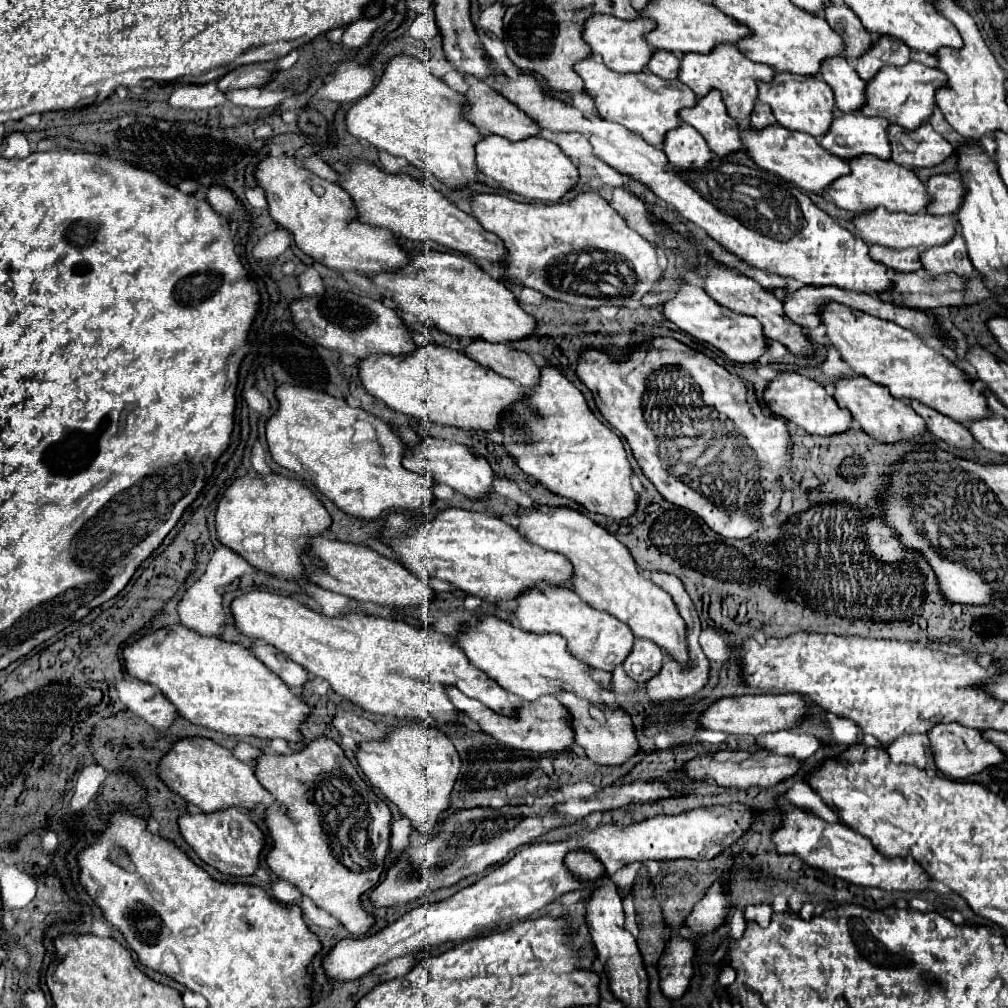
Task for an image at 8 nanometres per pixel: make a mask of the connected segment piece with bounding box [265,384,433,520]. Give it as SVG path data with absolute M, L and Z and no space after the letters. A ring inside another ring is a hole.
M281 384L275 388L275 398L279 402L279 408L275 414L269 416L265 428L267 428L267 444L273 460L305 480L313 482L331 502L335 502L341 510L357 516L357 518L379 518L385 516L389 510L423 510L433 502L433 476L431 474L417 474L411 470L405 470L401 466L405 444L401 438L377 416L349 406L345 400L335 398L327 392L313 390L307 386L295 386L295 384ZM357 424L369 424L375 430L375 440L381 450L375 448L371 440L353 440Z

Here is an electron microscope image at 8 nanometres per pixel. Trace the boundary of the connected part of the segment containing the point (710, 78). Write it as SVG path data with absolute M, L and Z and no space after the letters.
M733 44L715 46L711 54L681 54L681 66L679 66L679 80L687 84L697 96L705 96L711 88L717 88L723 94L723 102L727 106L727 112L735 120L747 120L753 104L757 100L757 82L765 80L769 82L773 78L775 70L771 66L755 64L749 58L745 58Z

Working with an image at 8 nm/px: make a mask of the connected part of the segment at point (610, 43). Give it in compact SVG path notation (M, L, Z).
M595 14L593 18L585 20L585 28L583 28L583 42L587 42L587 46L591 46L593 56L601 54L603 64L609 70L617 70L617 72L641 72L647 66L647 60L651 56L651 46L643 40L643 34L653 30L655 22L649 22L645 18L637 18L637 20L621 20L615 16L605 16L605 14Z

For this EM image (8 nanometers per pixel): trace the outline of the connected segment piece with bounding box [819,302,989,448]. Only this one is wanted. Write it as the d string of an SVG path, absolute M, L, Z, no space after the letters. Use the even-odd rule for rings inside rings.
M837 302L823 304L819 318L827 328L827 338L831 340L831 344L839 350L841 358L857 374L865 374L873 382L887 386L893 396L919 400L909 400L909 404L925 420L927 430L937 438L957 448L973 446L973 436L963 424L985 418L989 414L985 396L975 386L967 384L963 372L953 362L949 362L939 350L927 346L923 338L919 338L907 328L897 326L895 322L863 314L861 310L851 310L849 306ZM921 402L927 406L923 406Z

